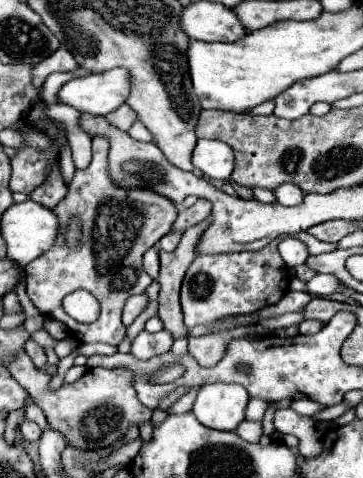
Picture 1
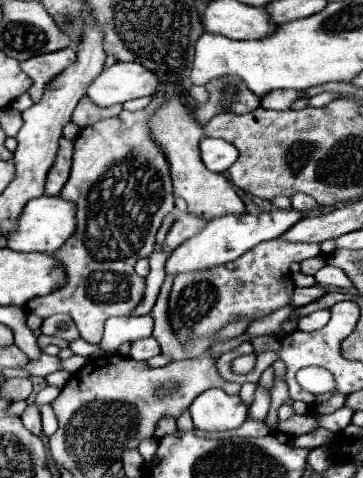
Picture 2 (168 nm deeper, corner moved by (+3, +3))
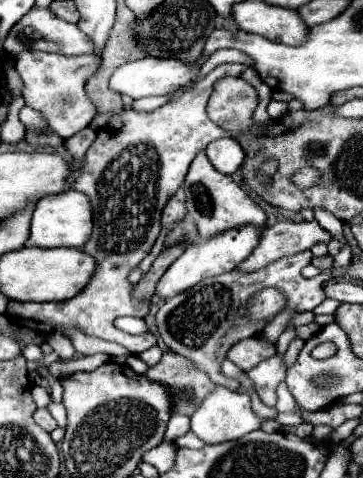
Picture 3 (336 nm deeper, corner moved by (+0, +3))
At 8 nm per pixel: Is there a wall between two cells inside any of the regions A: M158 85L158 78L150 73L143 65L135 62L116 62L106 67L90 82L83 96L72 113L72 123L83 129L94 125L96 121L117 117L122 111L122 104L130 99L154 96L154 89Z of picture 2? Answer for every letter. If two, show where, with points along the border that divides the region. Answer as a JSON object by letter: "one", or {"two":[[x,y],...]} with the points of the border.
{"A":{"two":[[85,96],[94,104],[103,107],[115,103],[121,104]]}}

